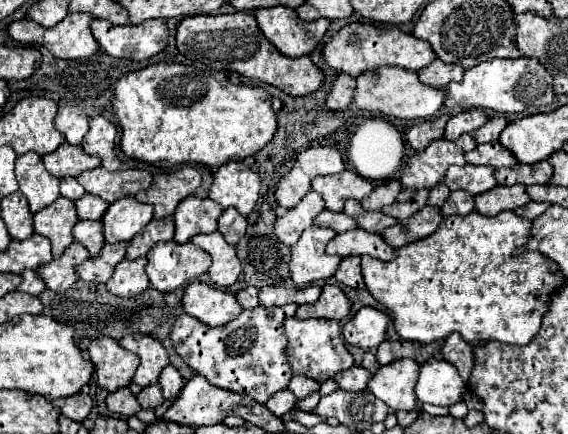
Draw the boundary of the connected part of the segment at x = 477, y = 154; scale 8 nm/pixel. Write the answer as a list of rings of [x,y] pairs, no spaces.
[[[498,141],[476,145],[472,151],[466,153],[466,163],[470,163],[470,165],[490,165],[494,169],[516,165],[512,153],[508,153]]]

